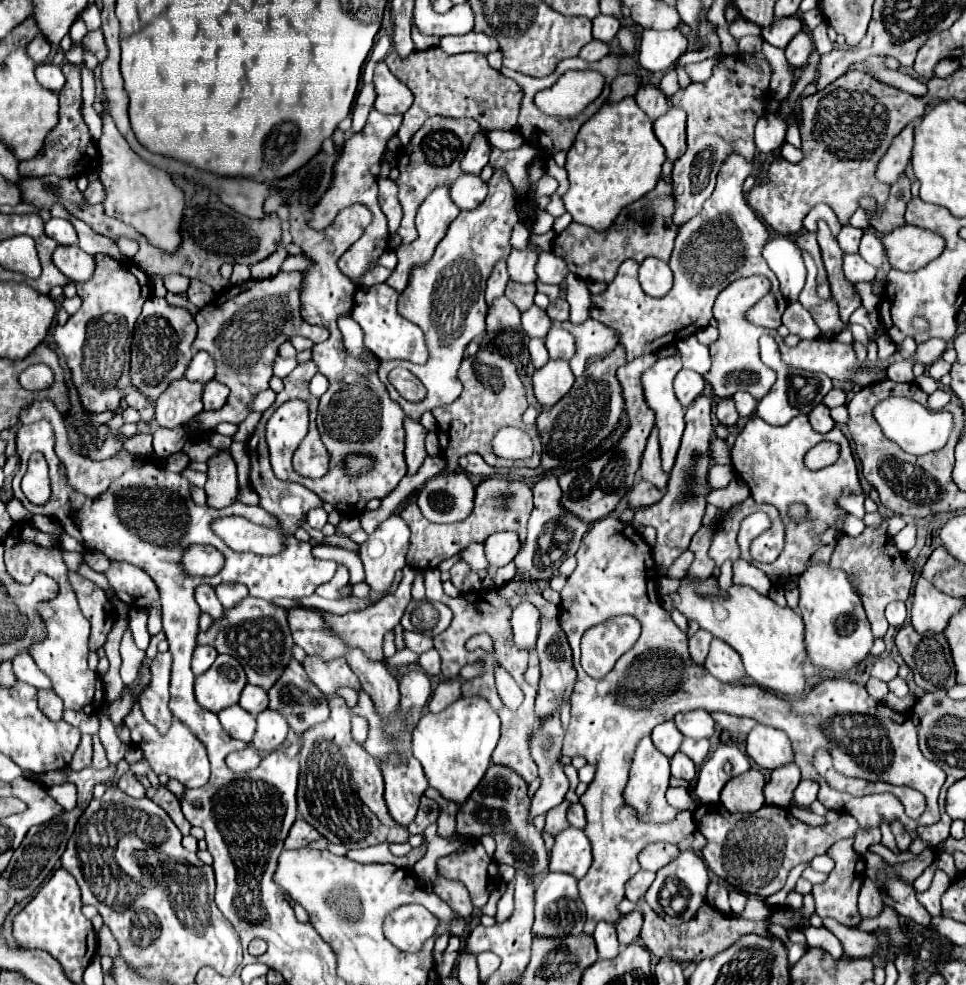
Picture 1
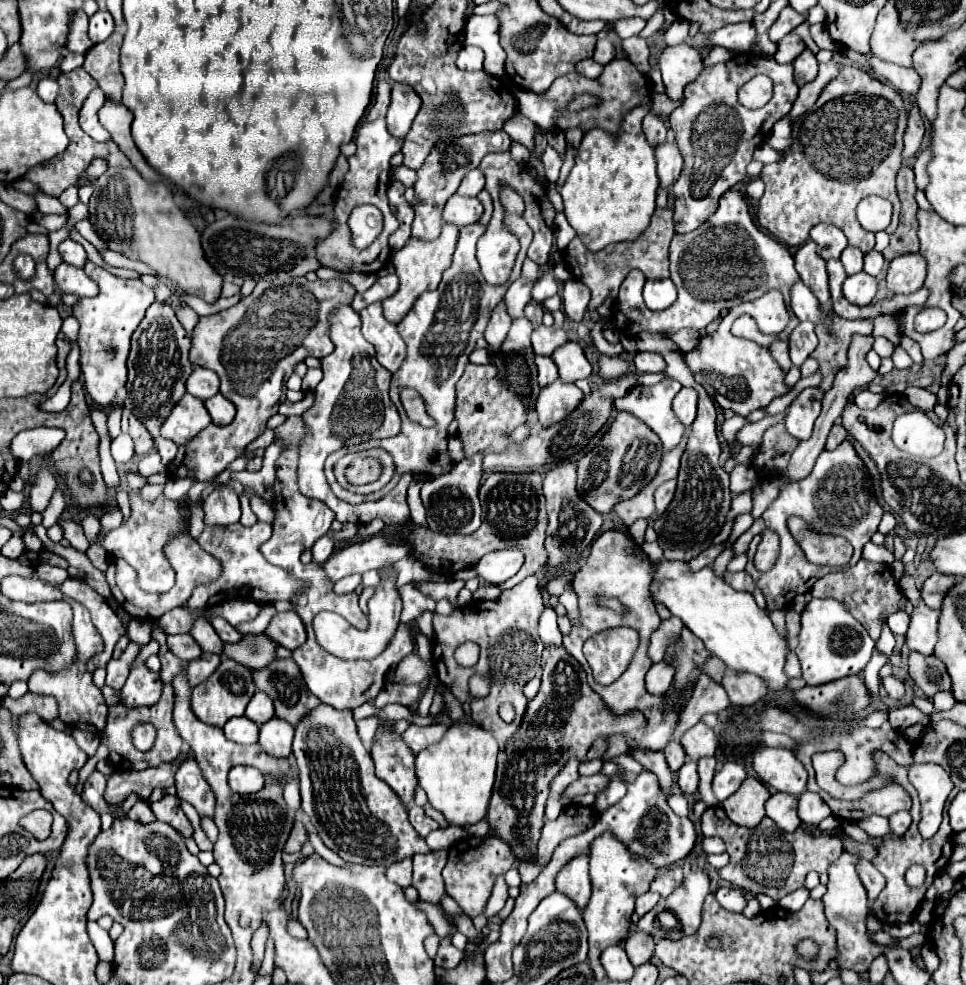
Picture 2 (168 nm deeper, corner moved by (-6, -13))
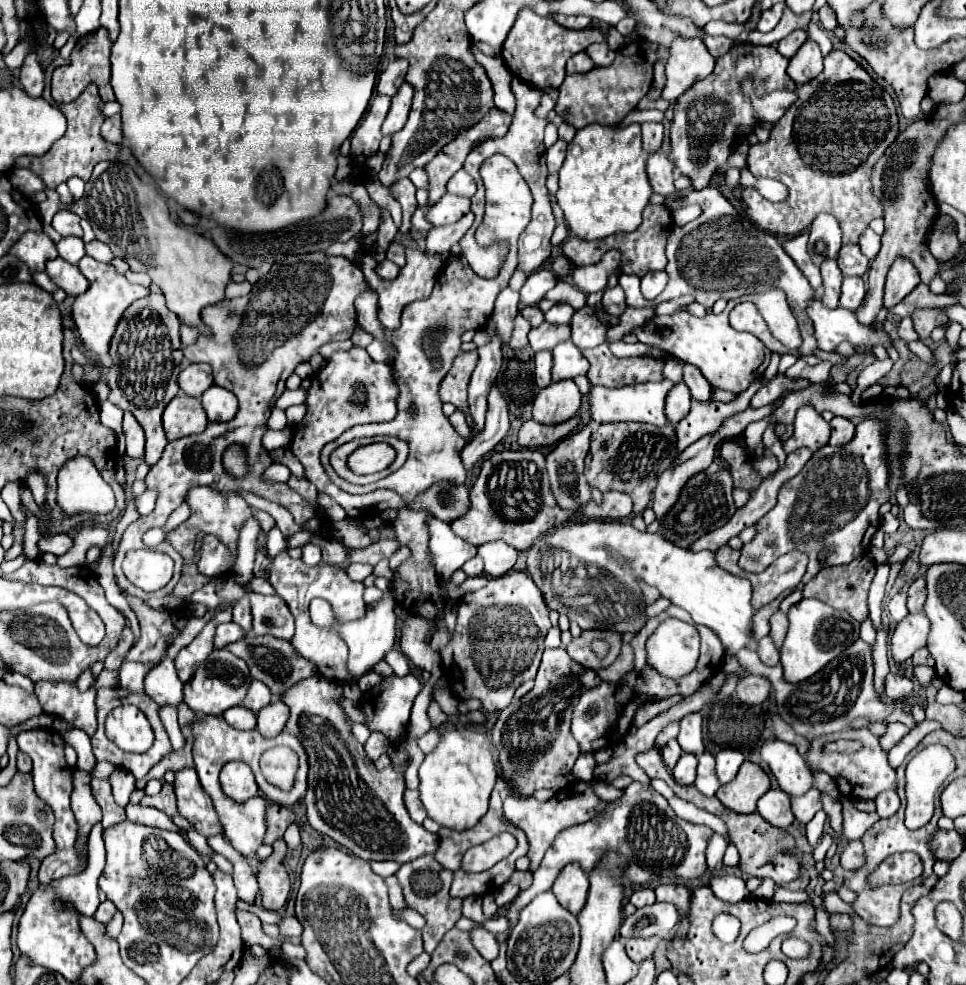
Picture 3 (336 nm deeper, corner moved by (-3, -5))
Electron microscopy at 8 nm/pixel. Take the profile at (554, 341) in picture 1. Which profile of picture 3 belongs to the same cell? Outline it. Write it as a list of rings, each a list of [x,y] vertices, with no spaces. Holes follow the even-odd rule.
[[[566,340],[552,350],[554,354],[554,368],[552,368],[552,380],[564,380],[564,378],[576,378],[580,374],[588,372],[588,362],[582,356],[582,352],[574,346],[572,340]]]

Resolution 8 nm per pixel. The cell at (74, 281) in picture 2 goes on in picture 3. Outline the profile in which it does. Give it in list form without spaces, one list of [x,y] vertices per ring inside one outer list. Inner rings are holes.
[[[54,258],[54,260],[46,262],[46,274],[68,296],[78,296],[78,294],[86,292],[88,286],[90,286],[88,280],[86,280],[86,276],[80,274],[78,266],[76,264],[70,264],[70,262],[62,260],[62,258]]]

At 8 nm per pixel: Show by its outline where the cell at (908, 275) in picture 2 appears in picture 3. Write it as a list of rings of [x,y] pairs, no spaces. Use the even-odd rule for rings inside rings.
[[[898,256],[894,264],[890,266],[888,278],[886,278],[886,290],[884,290],[884,306],[892,308],[900,300],[904,300],[916,286],[920,284],[918,270],[908,258]]]

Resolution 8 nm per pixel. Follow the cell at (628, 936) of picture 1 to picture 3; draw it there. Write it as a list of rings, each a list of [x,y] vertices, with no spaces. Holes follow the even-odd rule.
[[[632,938],[626,940],[626,952],[634,962],[642,962],[652,956],[660,938]]]

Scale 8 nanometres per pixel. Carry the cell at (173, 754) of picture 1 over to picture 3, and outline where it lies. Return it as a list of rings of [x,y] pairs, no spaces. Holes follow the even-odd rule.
[[[194,768],[178,770],[174,788],[176,788],[180,816],[184,816],[204,836],[222,832],[212,800],[200,786],[200,780]]]

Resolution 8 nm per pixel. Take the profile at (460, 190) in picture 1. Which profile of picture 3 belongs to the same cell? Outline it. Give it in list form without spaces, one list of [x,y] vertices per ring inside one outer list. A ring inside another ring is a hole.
[[[444,194],[426,214],[426,220],[432,226],[444,226],[458,222],[466,212],[470,212],[470,198],[462,198],[456,194]]]

